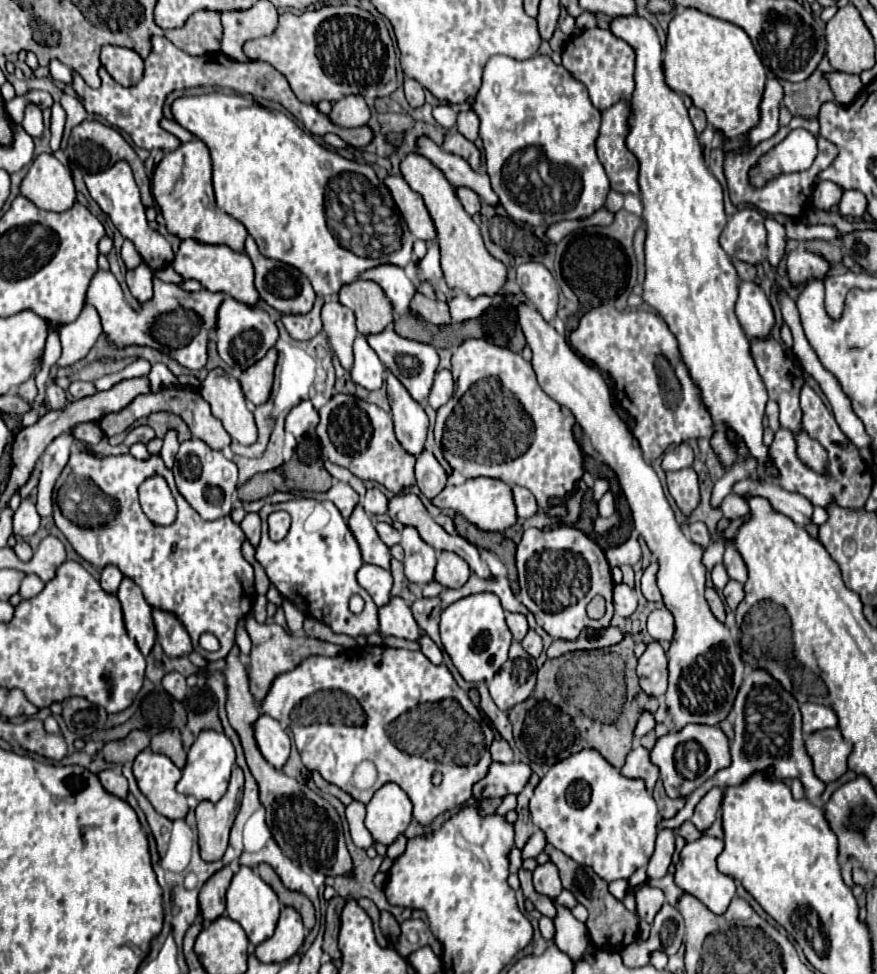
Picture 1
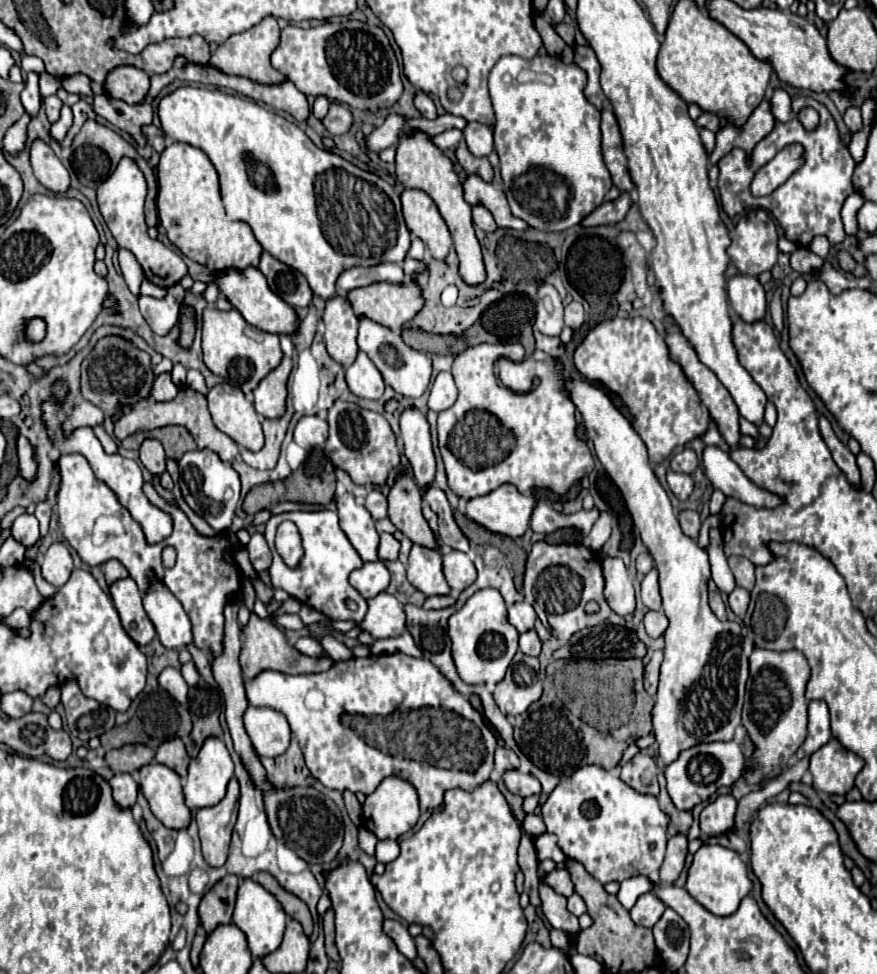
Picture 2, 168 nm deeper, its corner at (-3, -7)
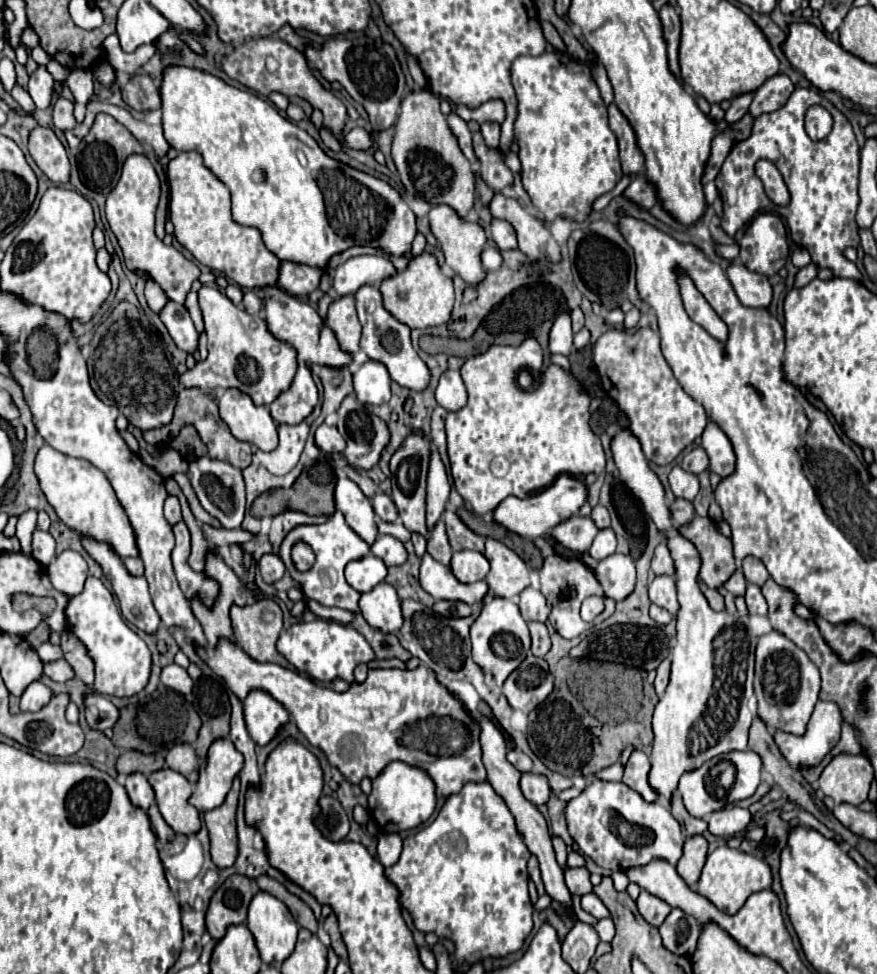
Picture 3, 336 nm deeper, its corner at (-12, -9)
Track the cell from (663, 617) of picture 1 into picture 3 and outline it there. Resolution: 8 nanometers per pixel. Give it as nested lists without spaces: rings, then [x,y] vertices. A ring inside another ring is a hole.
[[[652,605],[652,607],[650,607],[650,617],[652,617],[658,625],[668,625],[668,623],[672,621],[672,615],[670,615],[666,609],[658,607],[658,605]]]

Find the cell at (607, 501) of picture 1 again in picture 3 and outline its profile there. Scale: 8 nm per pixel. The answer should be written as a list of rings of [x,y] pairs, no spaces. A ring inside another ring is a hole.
[[[606,527],[606,529],[600,529],[592,547],[588,549],[588,555],[594,557],[596,561],[612,555],[616,551],[616,535],[614,535],[614,529],[612,527]]]

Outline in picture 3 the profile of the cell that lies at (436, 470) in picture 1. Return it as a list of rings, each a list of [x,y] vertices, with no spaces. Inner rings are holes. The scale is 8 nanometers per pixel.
[[[444,511],[442,519],[446,523],[448,539],[454,551],[462,551],[462,549],[472,549],[480,553],[484,551],[484,539],[474,531],[470,531],[454,511]]]

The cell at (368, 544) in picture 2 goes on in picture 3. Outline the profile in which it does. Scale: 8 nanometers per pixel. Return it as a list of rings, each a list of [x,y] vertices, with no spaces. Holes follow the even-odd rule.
[[[338,477],[336,483],[336,509],[340,509],[346,517],[346,523],[368,543],[372,545],[378,539],[378,527],[376,527],[376,515],[372,509],[370,499],[360,491],[360,487],[350,481],[348,477]]]

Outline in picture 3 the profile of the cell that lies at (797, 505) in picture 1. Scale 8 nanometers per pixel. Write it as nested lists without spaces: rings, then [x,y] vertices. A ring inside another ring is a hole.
[[[708,423],[702,433],[702,447],[710,459],[710,471],[716,473],[720,479],[726,479],[734,473],[734,449],[730,439],[716,423]]]

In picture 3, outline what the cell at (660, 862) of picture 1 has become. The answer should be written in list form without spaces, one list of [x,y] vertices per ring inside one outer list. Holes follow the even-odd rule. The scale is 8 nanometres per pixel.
[[[694,835],[694,837],[686,839],[686,843],[684,843],[684,853],[676,865],[676,871],[684,879],[684,883],[690,887],[700,877],[700,871],[706,861],[706,849],[708,849],[708,843],[702,835]]]

